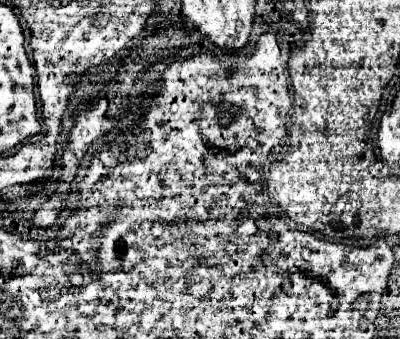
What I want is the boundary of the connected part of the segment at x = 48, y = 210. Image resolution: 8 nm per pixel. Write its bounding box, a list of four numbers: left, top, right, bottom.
[33,198,57,230]

